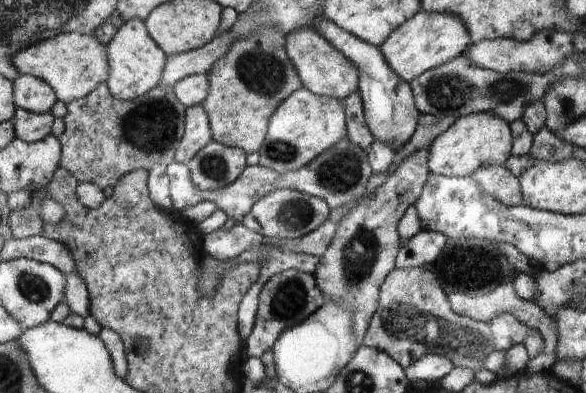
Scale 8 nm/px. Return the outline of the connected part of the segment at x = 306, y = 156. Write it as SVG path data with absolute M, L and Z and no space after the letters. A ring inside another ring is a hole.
M299 87L271 115L267 137L258 151L258 164L279 173L290 173L313 162L344 139L346 134L346 110L342 100L317 95L307 88Z

